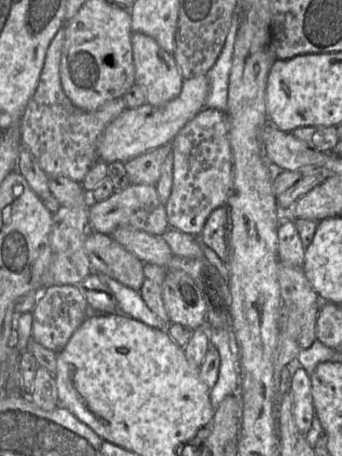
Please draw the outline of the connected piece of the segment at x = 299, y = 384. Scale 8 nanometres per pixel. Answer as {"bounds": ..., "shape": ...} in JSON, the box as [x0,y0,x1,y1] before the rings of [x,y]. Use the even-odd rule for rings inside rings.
{"bounds":[292,367,315,435],"shape":[[[298,367],[295,371],[292,384],[293,417],[298,431],[306,435],[315,416],[311,380],[304,368]]]}

